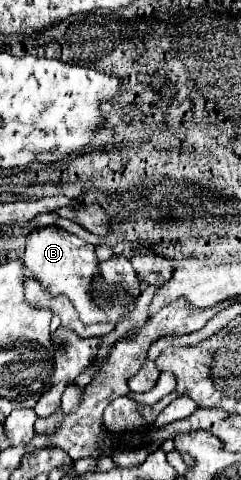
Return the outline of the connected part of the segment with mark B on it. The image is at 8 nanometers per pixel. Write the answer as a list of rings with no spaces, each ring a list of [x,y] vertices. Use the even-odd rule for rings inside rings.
[[[40,226],[30,230],[30,234],[26,236],[24,264],[30,270],[30,274],[50,290],[52,296],[58,294],[68,296],[74,302],[78,318],[84,324],[106,322],[106,314],[92,304],[92,294],[90,294],[92,278],[98,274],[98,258],[94,254],[92,244],[82,242],[76,234],[70,234],[60,226]]]

